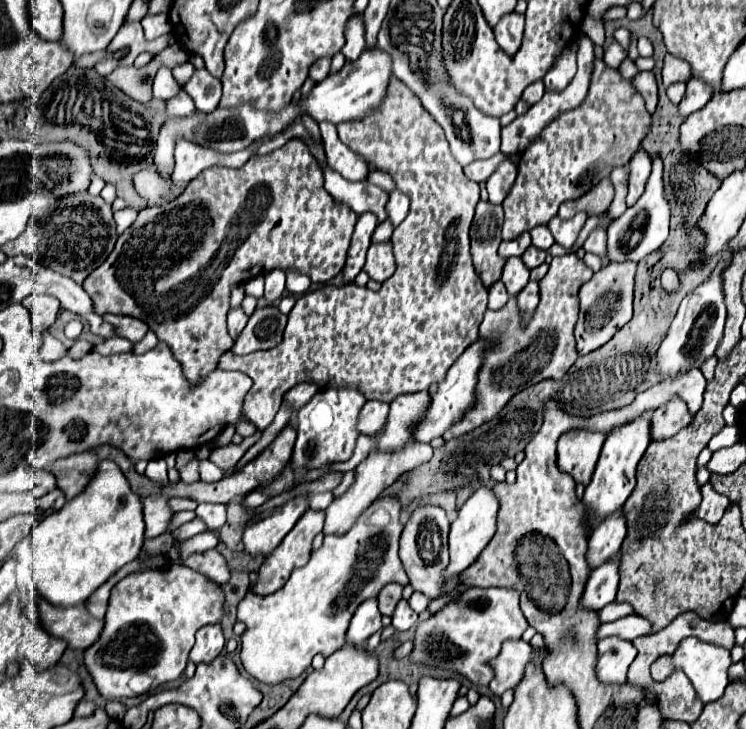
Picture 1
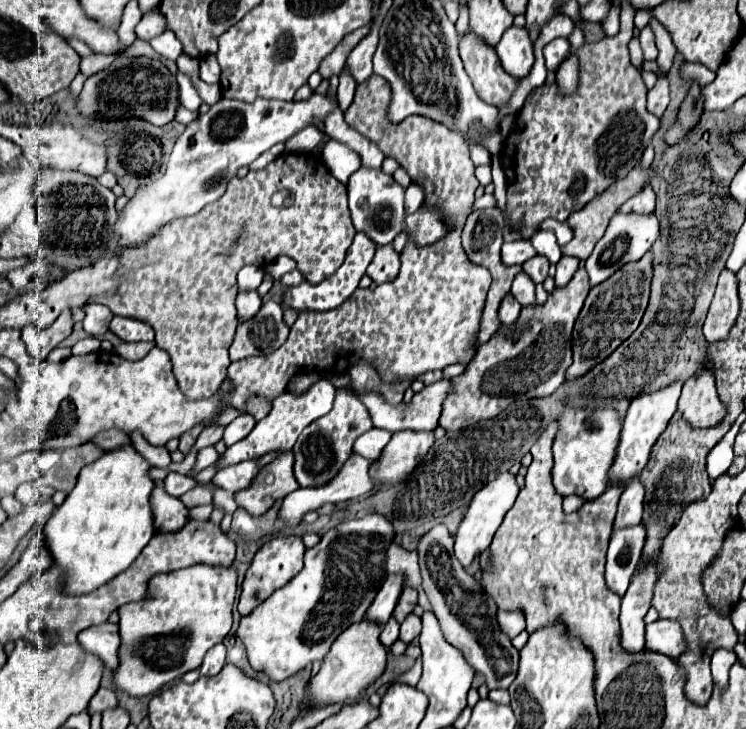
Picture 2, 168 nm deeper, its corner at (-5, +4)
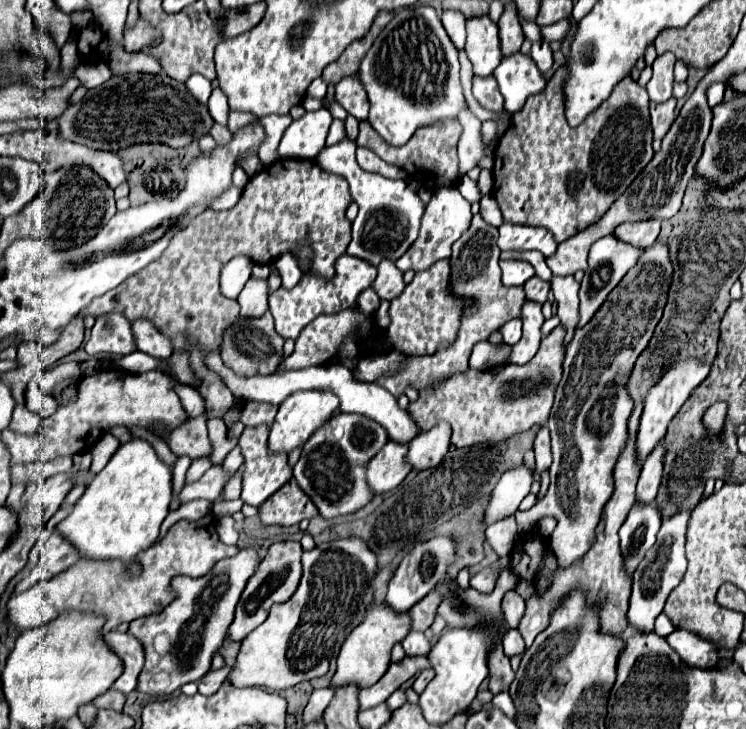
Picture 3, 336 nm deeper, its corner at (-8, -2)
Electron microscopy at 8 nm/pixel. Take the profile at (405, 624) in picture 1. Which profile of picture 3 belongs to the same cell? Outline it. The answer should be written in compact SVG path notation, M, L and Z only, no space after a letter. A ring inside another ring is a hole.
M409 632L409 636L401 644L403 644L407 656L417 656L417 654L425 656L431 648L431 644L429 644L429 640L425 638L423 632Z

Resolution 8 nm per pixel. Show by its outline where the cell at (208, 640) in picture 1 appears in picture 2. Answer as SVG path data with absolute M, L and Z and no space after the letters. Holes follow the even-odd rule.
M216 644L216 648L206 652L206 656L204 656L204 660L202 660L200 668L198 668L200 676L214 676L214 674L218 674L224 668L224 664L226 664L224 658L226 658L226 646L224 644Z

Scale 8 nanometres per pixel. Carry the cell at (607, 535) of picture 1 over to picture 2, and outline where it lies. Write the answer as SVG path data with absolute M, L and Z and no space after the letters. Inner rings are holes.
M634 476L626 484L626 490L620 498L614 530L620 530L620 526L636 526L642 520L642 508L644 508L644 484L640 482L640 476Z

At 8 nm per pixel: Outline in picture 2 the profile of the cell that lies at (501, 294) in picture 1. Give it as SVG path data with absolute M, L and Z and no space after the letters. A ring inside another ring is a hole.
M508 294L508 298L504 298L504 302L500 306L500 314L498 314L500 322L504 326L512 326L518 320L520 310L522 310L522 306L516 302L516 298L512 298L512 294Z

